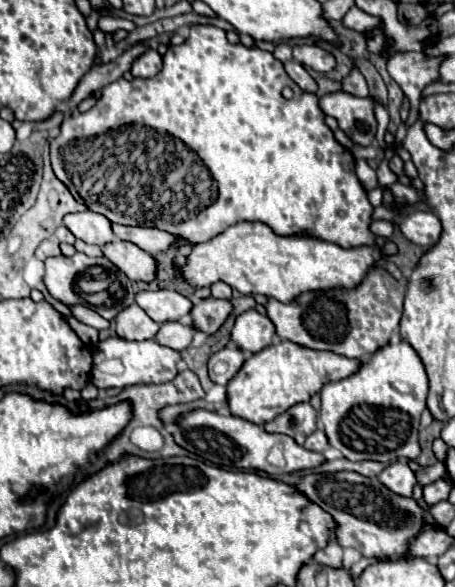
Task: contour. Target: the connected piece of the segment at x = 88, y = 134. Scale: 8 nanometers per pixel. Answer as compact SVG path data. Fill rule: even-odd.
M193 24L191 32L183 44L169 46L169 50L165 54L163 70L157 76L133 78L131 82L125 78L119 78L117 82L103 88L99 102L89 112L67 116L61 126L61 136L57 140L51 140L51 164L53 164L53 172L59 180L61 180L61 174L69 174L71 182L65 182L65 184L73 186L75 194L79 196L81 202L85 202L85 206L89 210L103 214L105 218L109 218L111 222L117 222L117 224L159 228L169 234L175 234L177 238L183 238L191 244L207 242L209 238L221 234L231 224L249 220L249 222L263 222L263 224L271 226L271 230L279 236L309 234L319 240L335 242L341 248L373 246L375 234L369 228L373 222L373 218L371 218L373 206L365 194L365 188L359 186L361 182L355 176L355 158L345 146L339 146L339 142L333 138L333 132L323 124L323 118L325 116L319 108L317 96L311 92L303 92L289 78L283 64L271 52L265 52L259 48L247 48L243 44L231 44L225 36L225 30L221 30L217 26ZM285 86L289 86L293 90L291 100L285 100L281 94Z

